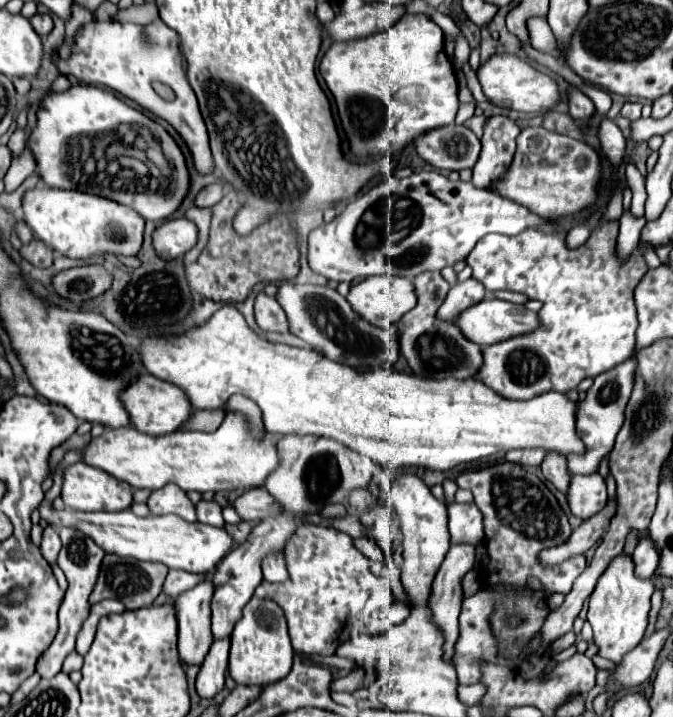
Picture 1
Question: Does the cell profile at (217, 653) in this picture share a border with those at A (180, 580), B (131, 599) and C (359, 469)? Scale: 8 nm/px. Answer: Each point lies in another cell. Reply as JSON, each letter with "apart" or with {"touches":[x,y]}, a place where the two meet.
{"A":"apart","B":"apart","C":{"touches":[221,638]}}

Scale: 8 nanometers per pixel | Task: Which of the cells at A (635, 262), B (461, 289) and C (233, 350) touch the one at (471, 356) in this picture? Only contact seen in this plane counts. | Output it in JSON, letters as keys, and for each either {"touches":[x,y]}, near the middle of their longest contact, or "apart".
{"A":{"touches":[481,364]},"B":{"touches":[439,306]},"C":{"touches":[439,378]}}

